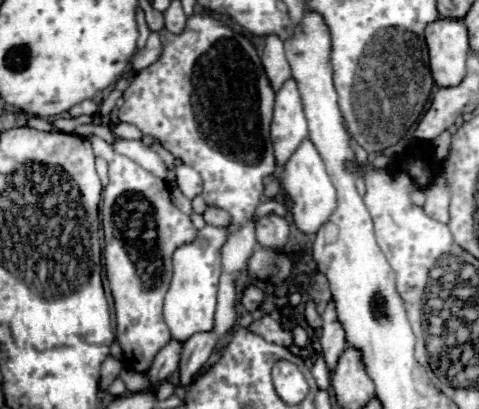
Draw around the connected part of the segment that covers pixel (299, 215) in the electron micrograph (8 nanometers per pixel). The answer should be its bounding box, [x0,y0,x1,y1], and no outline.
[282,140,336,234]

